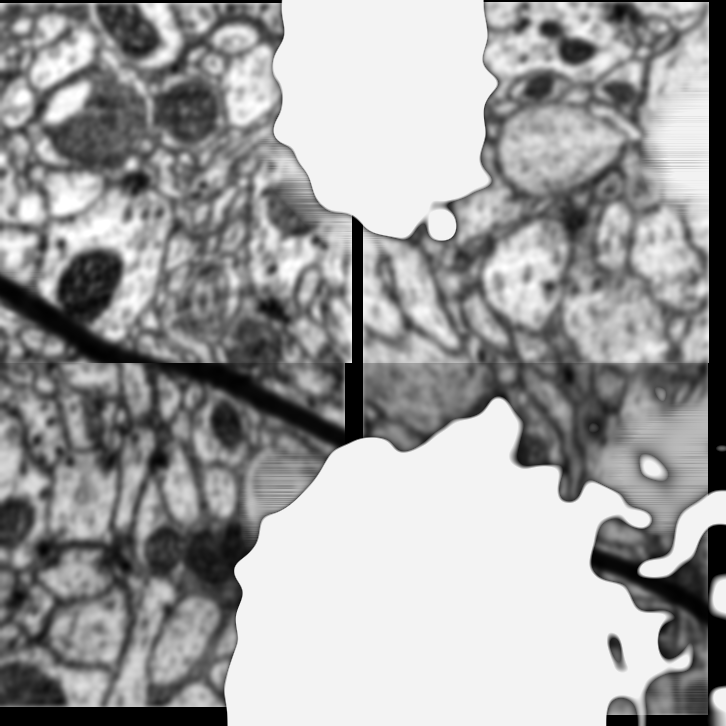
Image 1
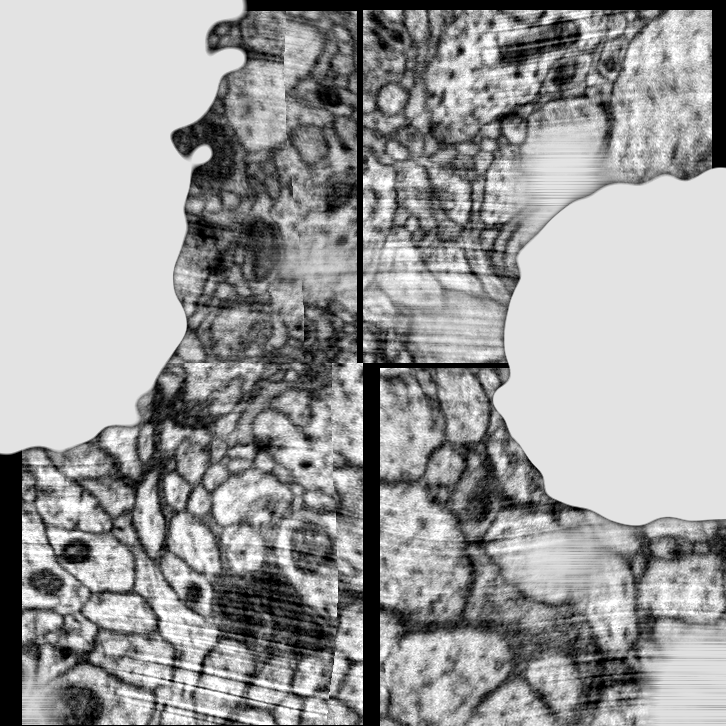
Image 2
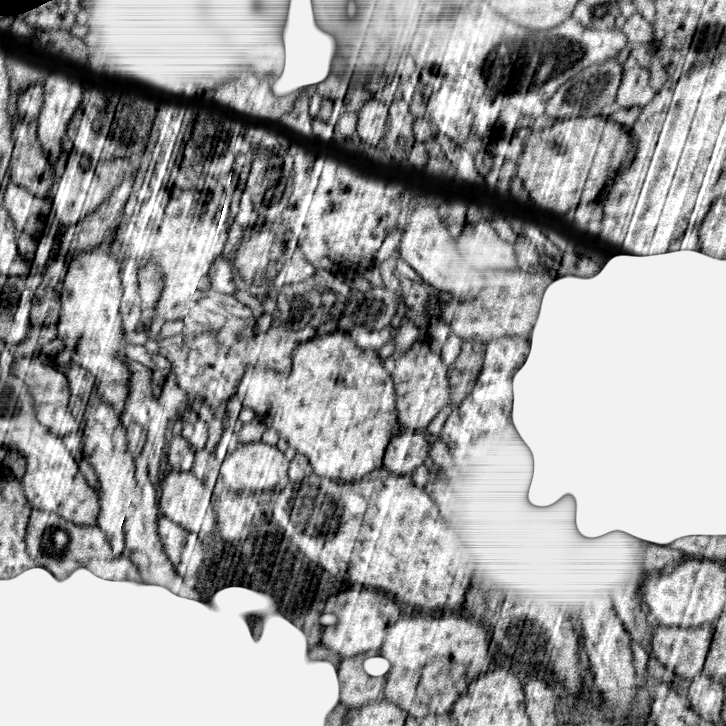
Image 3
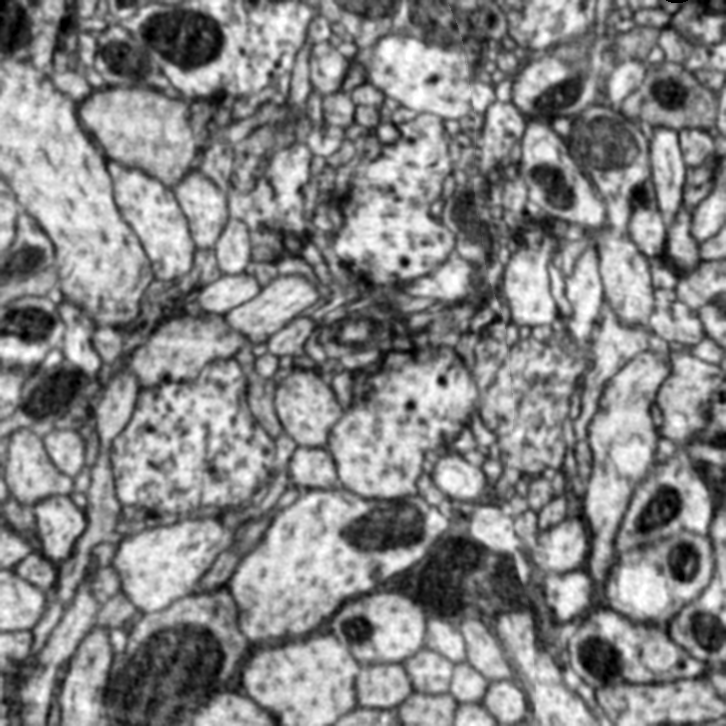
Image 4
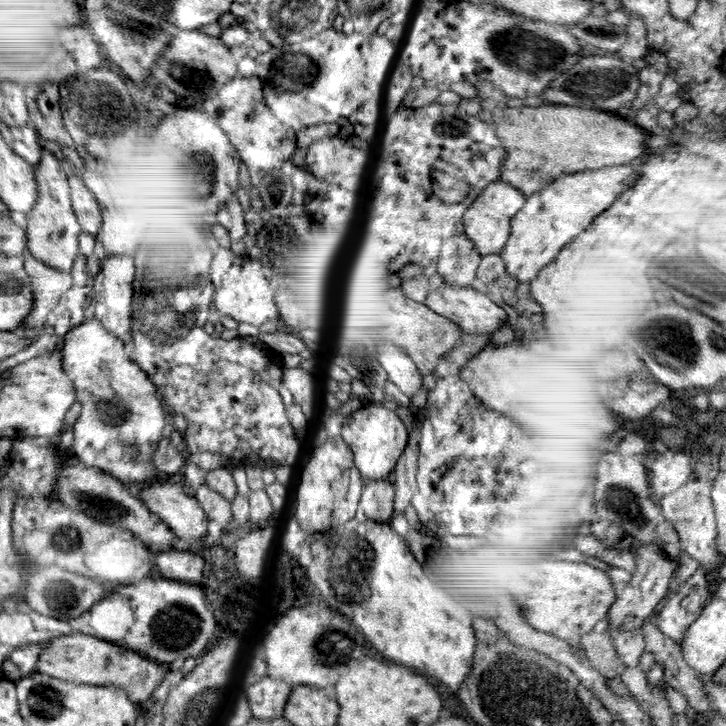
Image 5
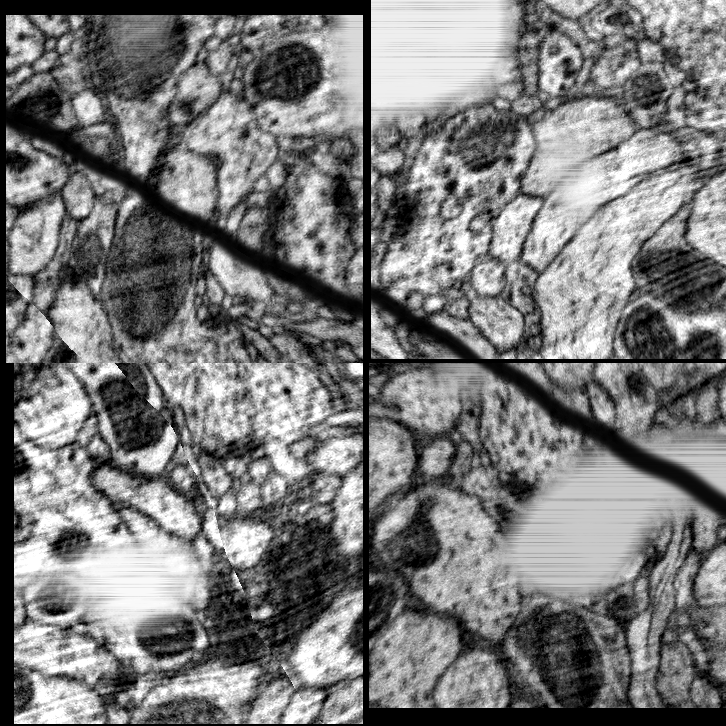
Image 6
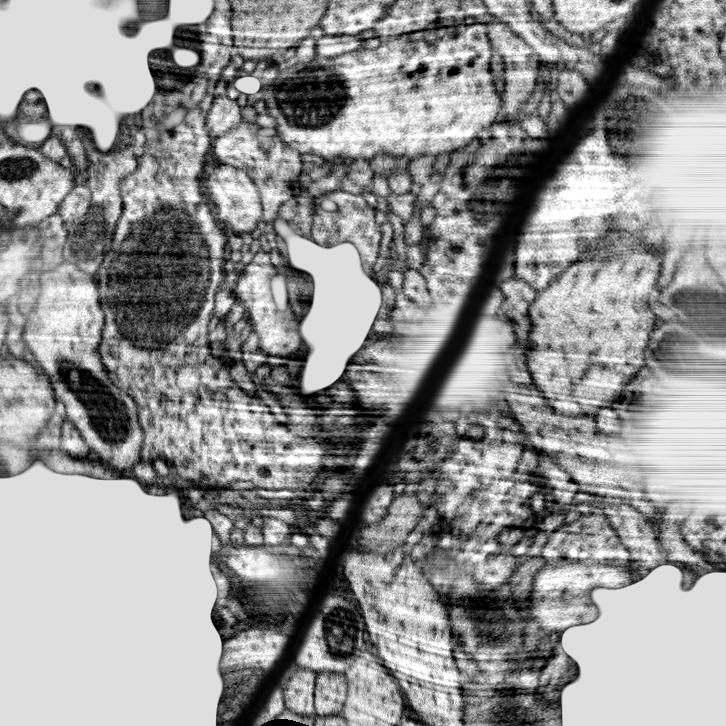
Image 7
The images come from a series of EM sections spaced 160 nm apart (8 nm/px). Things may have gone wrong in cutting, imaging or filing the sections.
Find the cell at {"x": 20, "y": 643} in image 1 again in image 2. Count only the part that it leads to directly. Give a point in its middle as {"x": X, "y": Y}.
{"x": 53, "y": 659}

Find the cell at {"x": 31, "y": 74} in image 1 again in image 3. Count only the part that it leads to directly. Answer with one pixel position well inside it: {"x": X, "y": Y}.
{"x": 63, "y": 93}

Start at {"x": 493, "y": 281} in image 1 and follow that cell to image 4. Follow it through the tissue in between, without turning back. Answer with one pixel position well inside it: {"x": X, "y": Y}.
{"x": 149, "y": 209}

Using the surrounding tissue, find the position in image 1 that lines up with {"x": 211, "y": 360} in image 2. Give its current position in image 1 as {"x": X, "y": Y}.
{"x": 189, "y": 342}

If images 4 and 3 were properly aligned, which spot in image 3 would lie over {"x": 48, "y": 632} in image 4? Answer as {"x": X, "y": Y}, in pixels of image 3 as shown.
{"x": 661, "y": 630}

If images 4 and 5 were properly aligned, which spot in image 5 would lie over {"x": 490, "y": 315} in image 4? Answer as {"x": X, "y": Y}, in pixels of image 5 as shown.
{"x": 267, "y": 345}

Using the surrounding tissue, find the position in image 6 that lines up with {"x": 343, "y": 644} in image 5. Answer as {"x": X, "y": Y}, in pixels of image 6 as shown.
{"x": 385, "y": 602}

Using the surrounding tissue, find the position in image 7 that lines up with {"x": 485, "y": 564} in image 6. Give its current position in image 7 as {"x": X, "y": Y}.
{"x": 416, "y": 623}

